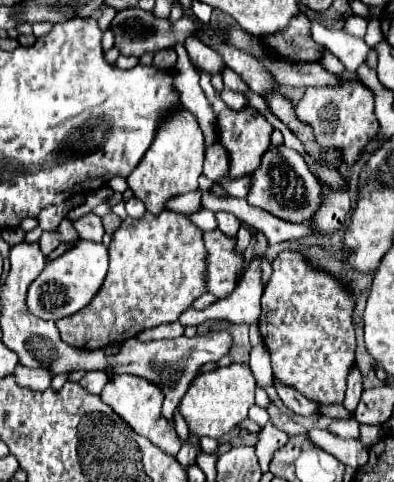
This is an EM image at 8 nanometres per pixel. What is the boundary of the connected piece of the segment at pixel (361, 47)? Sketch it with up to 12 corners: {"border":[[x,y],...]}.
{"border":[[317,22],[313,38],[327,46],[349,72],[365,62],[369,46],[341,28]]}

